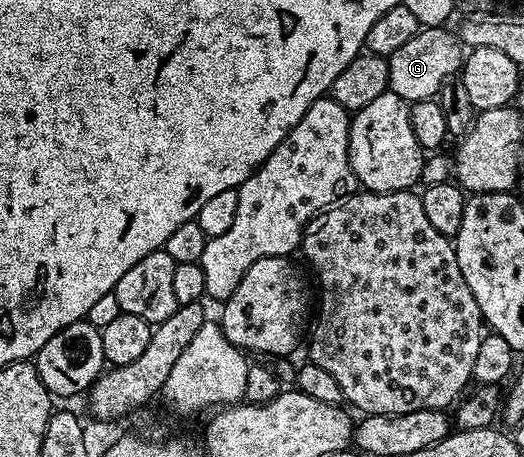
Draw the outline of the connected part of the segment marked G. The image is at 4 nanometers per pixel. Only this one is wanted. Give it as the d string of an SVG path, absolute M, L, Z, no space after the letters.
M445 26L423 27L418 30L416 37L412 37L412 41L407 41L403 47L396 49L396 53L388 56L388 89L396 93L396 97L408 104L435 98L442 84L461 72L463 44L446 30Z

